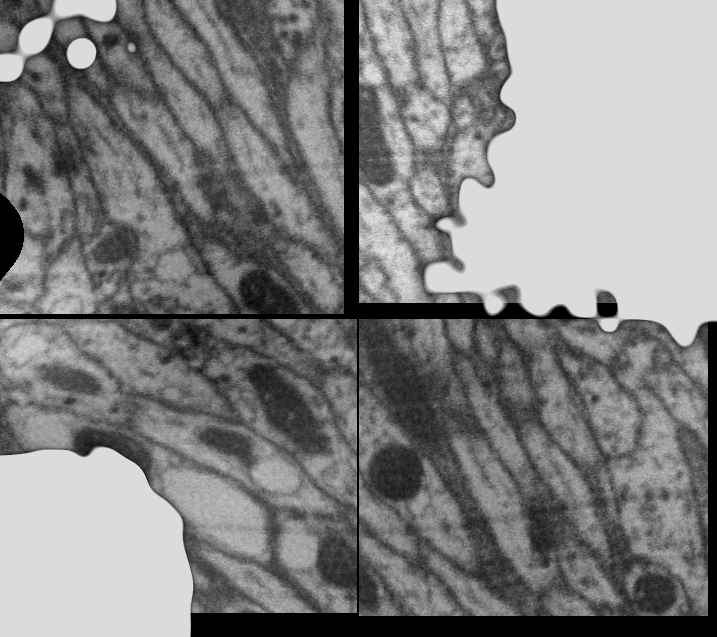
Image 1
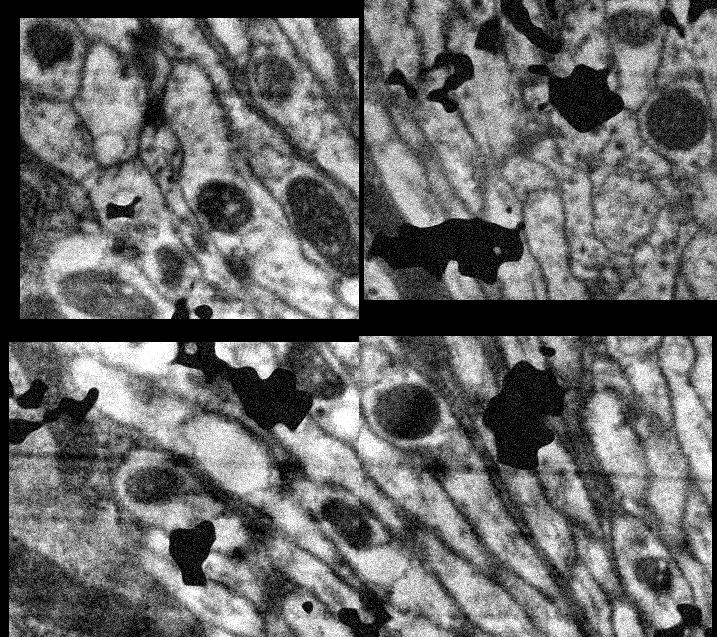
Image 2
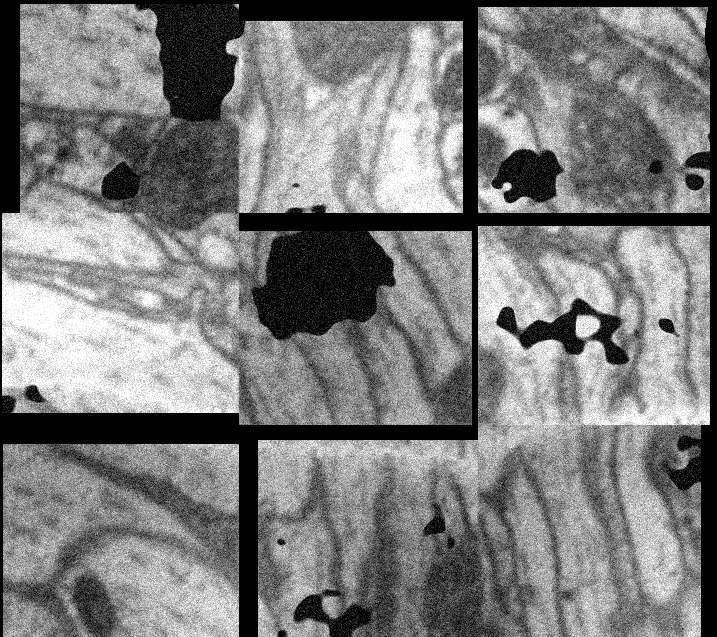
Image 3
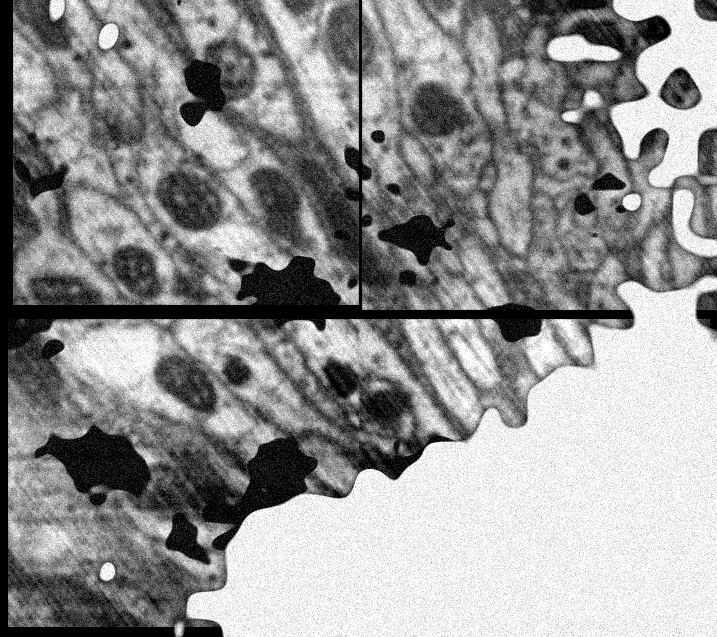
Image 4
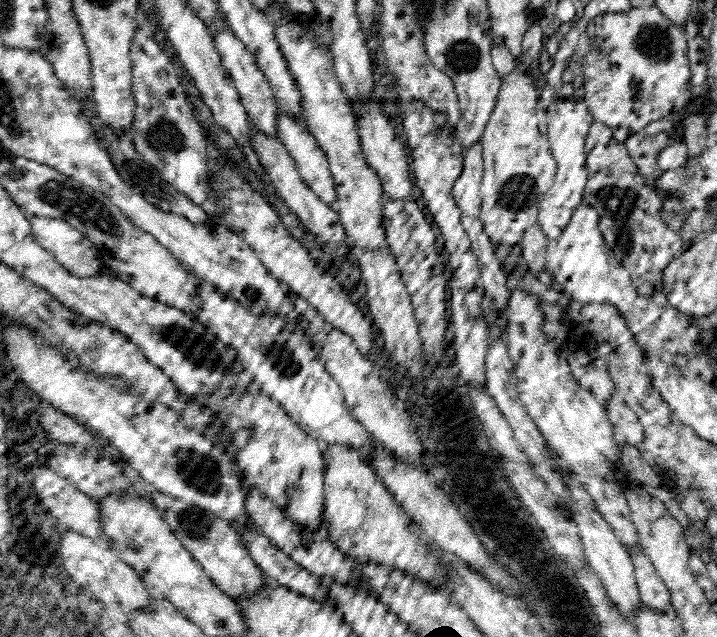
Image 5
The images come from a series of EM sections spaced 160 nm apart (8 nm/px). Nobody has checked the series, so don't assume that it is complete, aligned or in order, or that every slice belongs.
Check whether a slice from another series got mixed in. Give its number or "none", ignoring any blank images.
3

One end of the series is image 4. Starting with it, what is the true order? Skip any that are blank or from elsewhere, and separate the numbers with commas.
4, 2, 1, 5

